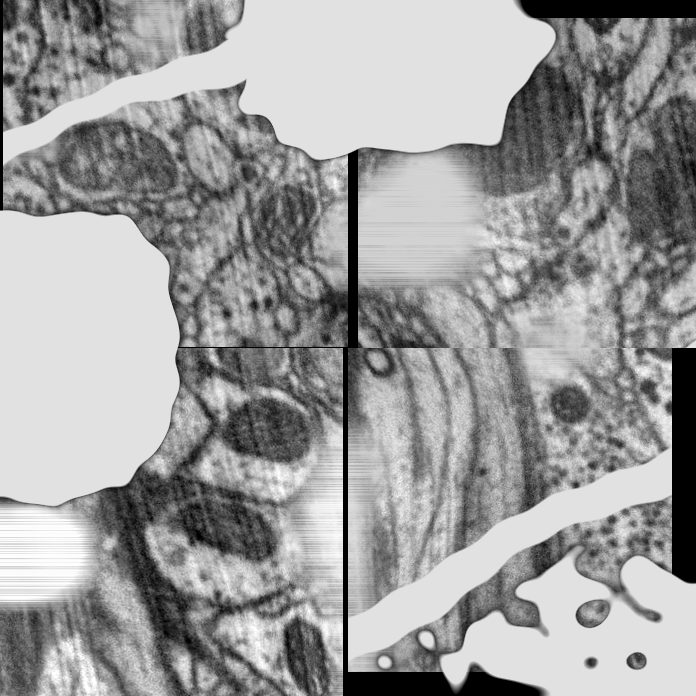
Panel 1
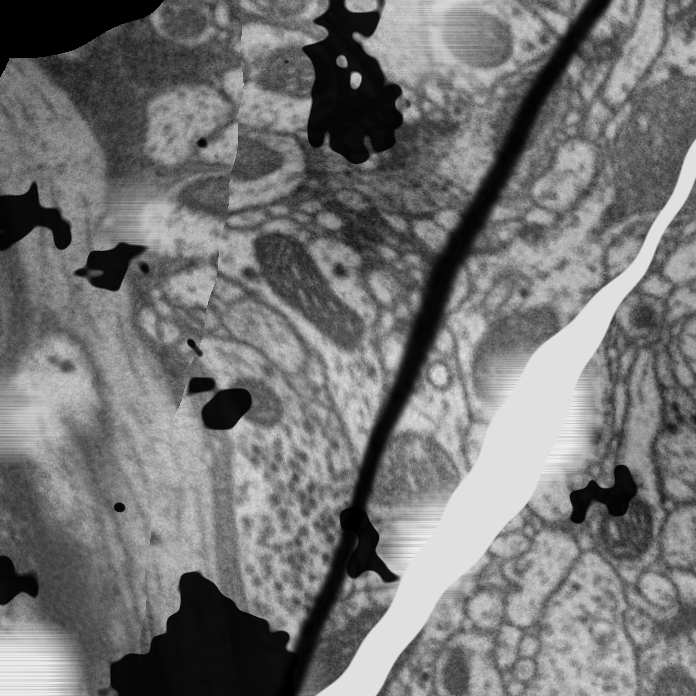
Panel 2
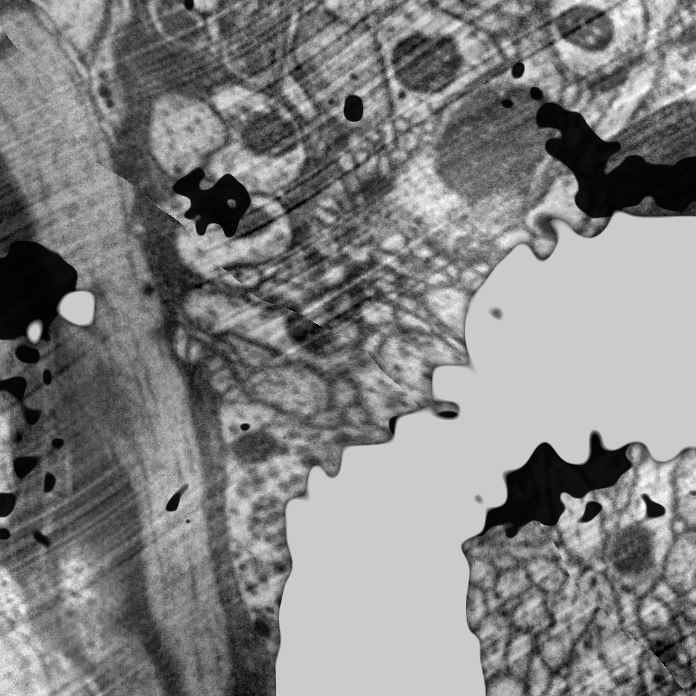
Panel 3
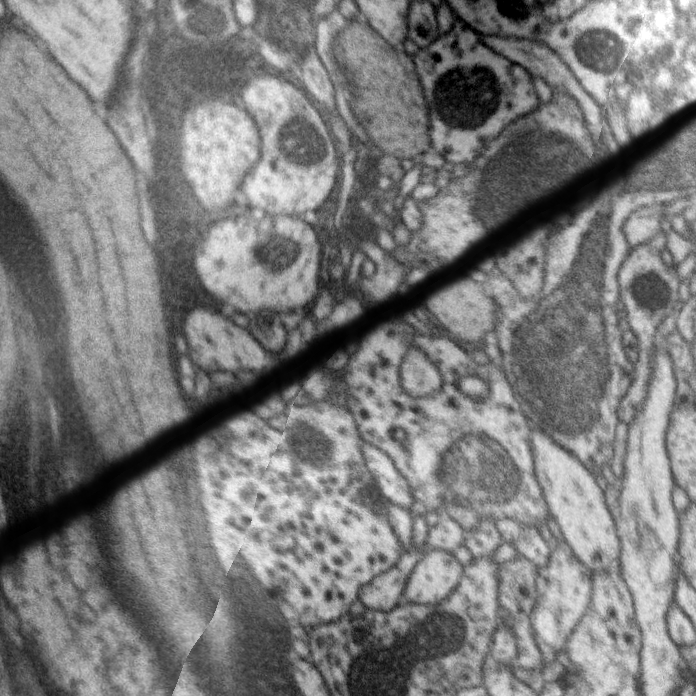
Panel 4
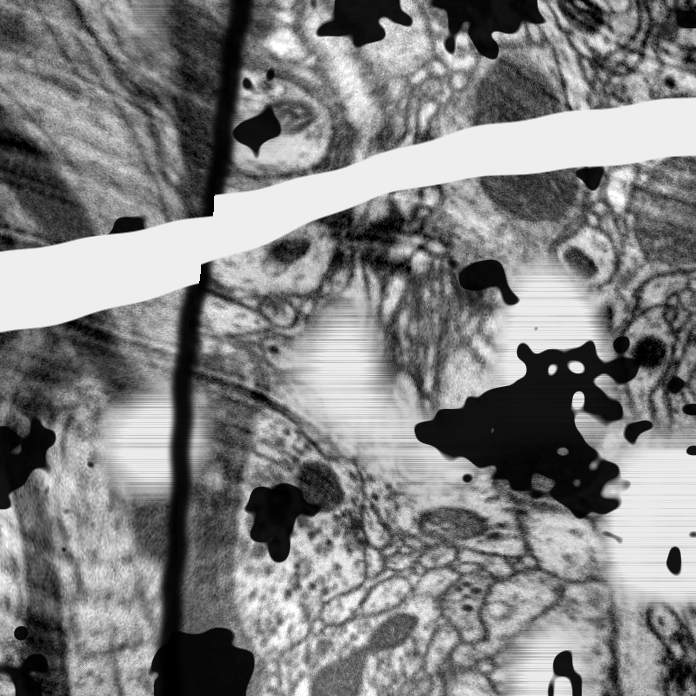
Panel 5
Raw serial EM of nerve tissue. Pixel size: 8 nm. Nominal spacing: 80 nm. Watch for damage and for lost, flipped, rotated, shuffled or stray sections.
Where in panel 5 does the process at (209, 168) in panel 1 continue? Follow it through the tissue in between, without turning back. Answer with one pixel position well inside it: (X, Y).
(565, 541)

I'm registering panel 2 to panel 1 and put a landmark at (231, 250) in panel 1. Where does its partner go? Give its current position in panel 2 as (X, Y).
(565, 565)

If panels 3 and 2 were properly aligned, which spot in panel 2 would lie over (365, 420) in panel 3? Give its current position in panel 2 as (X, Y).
(336, 399)

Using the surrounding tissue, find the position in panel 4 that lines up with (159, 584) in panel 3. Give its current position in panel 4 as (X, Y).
(118, 557)

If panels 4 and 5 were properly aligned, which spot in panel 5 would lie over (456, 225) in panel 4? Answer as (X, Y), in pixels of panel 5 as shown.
(465, 192)

